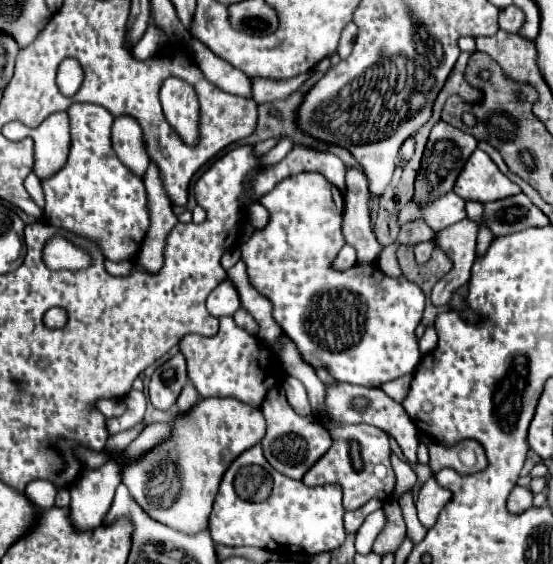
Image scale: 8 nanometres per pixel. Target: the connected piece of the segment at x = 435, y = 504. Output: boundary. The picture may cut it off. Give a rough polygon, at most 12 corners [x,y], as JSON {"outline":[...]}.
{"outline":[[431,477],[417,499],[419,521],[429,529],[451,491],[441,489]]}

